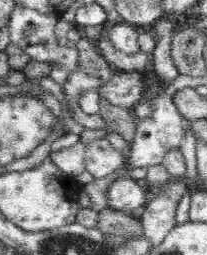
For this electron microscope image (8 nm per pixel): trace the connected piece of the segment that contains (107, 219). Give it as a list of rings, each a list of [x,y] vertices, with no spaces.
[[[109,207],[99,211],[96,227],[103,233],[118,235],[125,239],[143,232],[141,219],[123,210],[113,210]]]

